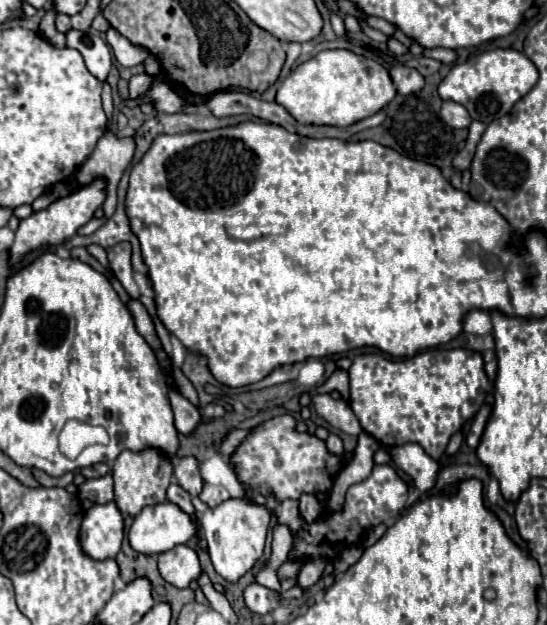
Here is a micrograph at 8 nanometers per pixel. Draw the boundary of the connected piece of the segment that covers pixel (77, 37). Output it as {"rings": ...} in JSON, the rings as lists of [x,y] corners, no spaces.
{"rings":[[[70,29],[66,33],[66,47],[78,49],[84,57],[88,71],[96,79],[106,81],[106,75],[112,67],[112,53],[110,53],[110,47],[104,39],[100,39],[96,33],[90,33],[90,31],[84,33],[78,29]]]}

